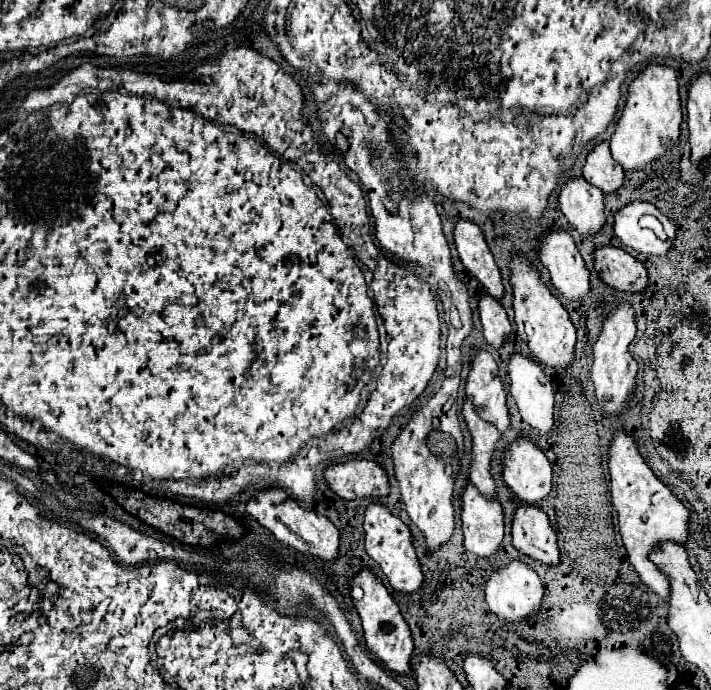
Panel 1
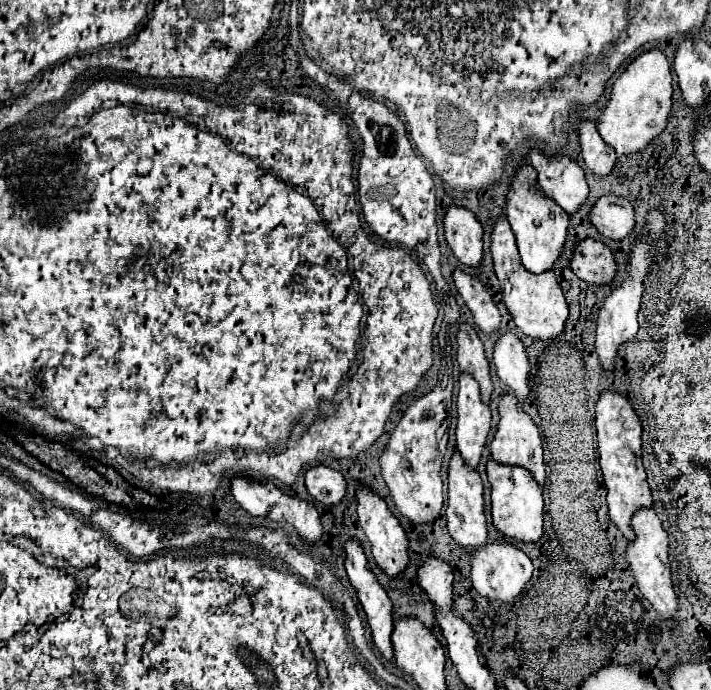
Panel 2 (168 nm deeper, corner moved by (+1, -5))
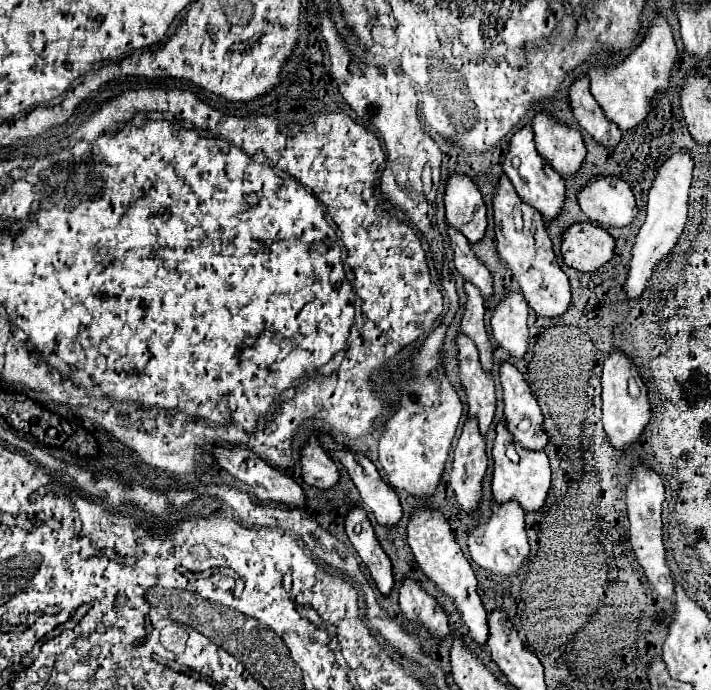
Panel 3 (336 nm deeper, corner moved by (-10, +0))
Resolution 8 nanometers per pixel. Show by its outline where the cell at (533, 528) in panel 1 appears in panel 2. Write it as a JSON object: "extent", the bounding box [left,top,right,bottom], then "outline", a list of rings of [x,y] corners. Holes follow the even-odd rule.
{"extent":[487,459,543,543],"outline":[[[489,459],[487,477],[491,483],[491,515],[493,525],[509,539],[519,539],[523,543],[539,543],[543,539],[543,497],[541,487],[533,483],[529,471],[521,467],[509,467]]]}

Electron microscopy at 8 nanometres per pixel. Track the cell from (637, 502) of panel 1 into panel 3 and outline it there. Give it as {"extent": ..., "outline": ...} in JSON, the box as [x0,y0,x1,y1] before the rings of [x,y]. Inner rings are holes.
{"extent":[600,348,650,448],"outline":[[[618,348],[606,356],[600,382],[602,382],[602,424],[604,424],[604,430],[606,430],[610,444],[614,448],[626,448],[640,438],[640,434],[644,432],[644,428],[650,420],[650,404],[648,404],[648,396],[646,396],[646,386],[640,380],[636,364]],[[632,380],[640,386],[640,394],[636,398],[632,398],[628,392],[628,386]]]}

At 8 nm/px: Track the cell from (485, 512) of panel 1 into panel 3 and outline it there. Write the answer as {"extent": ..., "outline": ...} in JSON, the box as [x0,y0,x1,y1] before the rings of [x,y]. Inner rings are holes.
{"extent":[450,418,488,512],"outline":[[[468,418],[458,438],[450,472],[450,486],[456,494],[456,500],[466,512],[476,510],[480,502],[486,466],[488,458],[484,436],[478,430],[476,418]]]}

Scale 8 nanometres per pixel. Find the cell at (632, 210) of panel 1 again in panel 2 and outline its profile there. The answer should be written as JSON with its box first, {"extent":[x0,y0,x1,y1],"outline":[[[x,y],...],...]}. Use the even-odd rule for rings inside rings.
{"extent":[589,195,635,241],"outline":[[[615,195],[599,199],[589,217],[599,233],[613,241],[623,241],[635,229],[633,205],[627,199]]]}

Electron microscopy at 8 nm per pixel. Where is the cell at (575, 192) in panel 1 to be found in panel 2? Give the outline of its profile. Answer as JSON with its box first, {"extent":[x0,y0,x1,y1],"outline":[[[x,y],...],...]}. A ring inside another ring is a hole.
{"extent":[531,151,589,215],"outline":[[[531,151],[531,165],[537,171],[537,181],[543,193],[553,199],[565,213],[573,215],[585,205],[589,185],[583,169],[569,157],[549,159],[539,151]]]}

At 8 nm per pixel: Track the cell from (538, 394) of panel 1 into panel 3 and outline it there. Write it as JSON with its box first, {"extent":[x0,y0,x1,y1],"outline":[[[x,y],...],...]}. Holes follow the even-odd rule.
{"extent":[492,292,528,358],"outline":[[[506,292],[492,314],[492,336],[514,358],[522,358],[528,348],[528,302],[520,292]]]}

